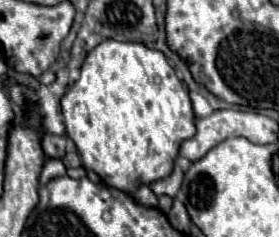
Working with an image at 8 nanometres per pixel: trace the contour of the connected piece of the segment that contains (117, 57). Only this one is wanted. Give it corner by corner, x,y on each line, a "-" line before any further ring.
105,40
99,46
95,46
93,52
89,52
89,56
84,59
80,67
79,80
71,85
66,90
65,96
61,98
61,110
63,110
63,122
65,122
67,136
75,142
75,146
79,150
79,156
81,156
81,160
85,164
85,168
87,170
93,170
103,182
109,180
109,186
113,186
117,190
123,190
127,194
133,194
139,186
153,184
153,182
157,182
161,178
167,178
173,172
173,164
175,164
175,158
179,156
181,142
187,140
187,138
191,138
195,134
195,114
193,114
193,106
191,106
191,100
189,100
187,88
177,80
175,70
171,68
171,64
167,62
167,58
159,50
151,50
151,48
147,48
145,44
139,44
139,42

